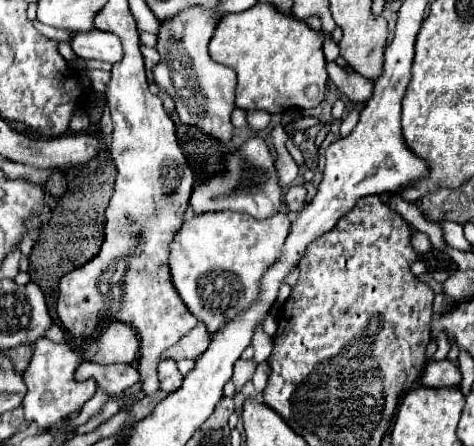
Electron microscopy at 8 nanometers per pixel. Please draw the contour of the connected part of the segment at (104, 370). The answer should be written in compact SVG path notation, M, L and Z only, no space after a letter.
M83 362L81 368L77 368L77 380L87 380L87 378L95 378L99 388L109 392L111 396L117 396L139 380L139 372L131 364Z

